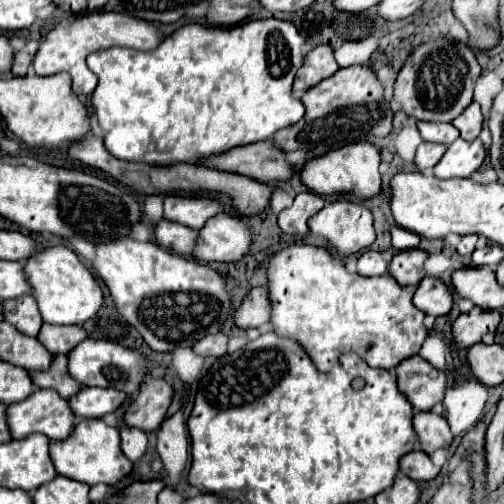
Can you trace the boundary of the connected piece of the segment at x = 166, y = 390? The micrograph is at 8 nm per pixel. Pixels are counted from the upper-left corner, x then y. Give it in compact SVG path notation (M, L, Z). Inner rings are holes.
M149 374L141 384L139 394L129 404L123 422L127 426L135 426L145 432L157 430L159 424L165 420L165 412L171 404L171 396L173 396L173 388L163 378L155 378Z

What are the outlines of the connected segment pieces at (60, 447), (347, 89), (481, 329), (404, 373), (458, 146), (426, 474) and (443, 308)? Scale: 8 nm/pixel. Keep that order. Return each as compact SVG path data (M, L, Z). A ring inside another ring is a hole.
M87 418L73 426L73 432L65 440L51 440L49 456L53 460L55 472L83 482L83 484L115 484L125 478L133 464L121 452L119 428L107 426L101 418Z
M347 66L337 70L331 78L309 88L301 96L301 102L305 106L305 116L295 126L283 128L273 136L275 144L285 152L313 150L319 144L335 150L345 144L365 140L367 136L385 138L391 132L393 112L389 102L383 98L381 82L369 66Z
M473 308L465 314L459 314L451 324L453 342L457 348L469 348L483 340L487 334L495 334L501 316L499 310L481 310Z
M421 356L407 358L395 368L397 386L405 394L405 398L413 404L417 412L431 410L441 402L447 376L441 370L429 366Z
M457 138L439 164L433 168L433 174L437 178L469 178L473 172L479 170L479 166L485 160L485 150L481 140L473 140L471 144Z
M417 448L417 450L401 456L399 472L415 482L421 482L421 480L433 480L439 474L439 466L435 466L429 460L429 456Z
M425 276L413 294L413 306L427 316L443 316L453 306L451 290L441 280Z

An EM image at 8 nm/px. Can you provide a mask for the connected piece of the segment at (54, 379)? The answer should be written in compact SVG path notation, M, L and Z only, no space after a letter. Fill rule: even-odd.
M55 354L53 362L49 364L47 370L29 372L33 378L33 384L37 388L53 388L59 392L61 398L69 398L75 390L81 390L81 384L73 382L73 378L69 378L69 372L65 368L65 358L67 356Z

